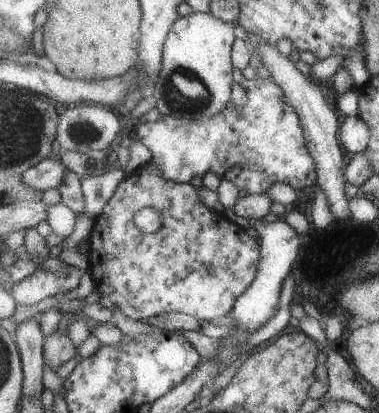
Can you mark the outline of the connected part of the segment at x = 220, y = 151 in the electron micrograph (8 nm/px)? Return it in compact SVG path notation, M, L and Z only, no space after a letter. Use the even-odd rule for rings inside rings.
M270 76L268 79L245 79L241 84L243 88L246 89L248 94L248 101L243 106L236 105L235 99L227 104L227 107L217 115L205 116L198 120L188 120L185 118L179 118L178 116L168 116L163 115L163 117L158 122L147 122L142 125L138 130L136 137L144 143L150 151L153 153L152 163L154 163L158 168L162 169L162 175L165 179L176 180L180 184L190 184L192 179L196 176L204 178L208 173L216 173L220 175L222 180L234 180L235 183L244 191L249 194L267 194L270 188L272 188L276 182L286 183L296 187L300 191L316 185L319 181L319 174L317 171L317 162L315 157L312 156L311 149L308 148L307 135L303 127L303 120L299 115L299 112L287 101L287 96L283 91L283 88Z

